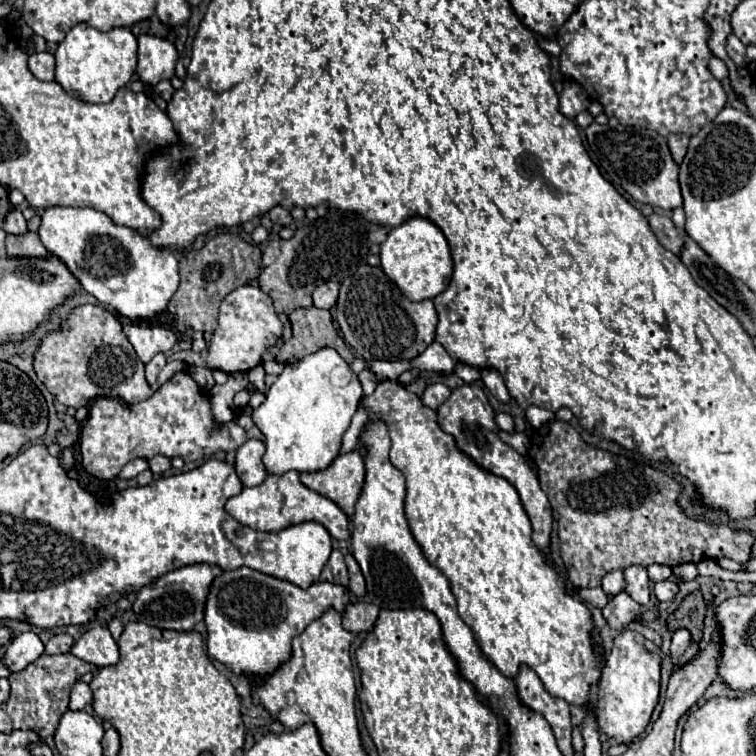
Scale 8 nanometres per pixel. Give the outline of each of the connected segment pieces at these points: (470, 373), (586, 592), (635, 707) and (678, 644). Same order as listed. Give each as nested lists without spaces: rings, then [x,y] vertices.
[[[457,363],[455,367],[455,375],[459,379],[463,379],[465,383],[473,383],[473,381],[479,381],[481,379],[481,371],[471,367],[471,365],[463,365],[463,363]]]
[[[595,587],[595,589],[581,589],[581,591],[579,591],[579,597],[581,597],[583,601],[587,601],[587,603],[597,605],[597,607],[605,607],[607,601],[609,601],[607,593],[605,593],[601,587]]]
[[[625,629],[614,640],[601,671],[601,681],[597,687],[595,717],[599,729],[615,739],[617,743],[631,743],[645,733],[651,713],[659,701],[659,679],[661,679],[661,657],[648,652],[644,647],[644,637]]]
[[[677,629],[671,639],[671,655],[673,655],[675,665],[679,661],[679,655],[683,655],[689,645],[691,645],[691,633],[687,629]]]

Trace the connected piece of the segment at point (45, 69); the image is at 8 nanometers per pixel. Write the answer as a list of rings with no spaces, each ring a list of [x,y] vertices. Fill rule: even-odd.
[[[33,53],[29,57],[29,71],[41,81],[53,81],[55,77],[55,59],[51,53]]]

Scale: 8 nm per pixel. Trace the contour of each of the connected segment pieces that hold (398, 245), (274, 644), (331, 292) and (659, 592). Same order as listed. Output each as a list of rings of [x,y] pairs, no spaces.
[[[411,217],[405,223],[393,227],[387,239],[381,243],[381,267],[395,281],[401,293],[409,301],[433,299],[447,289],[453,275],[453,261],[449,253],[449,243],[443,231],[425,217]]]
[[[249,567],[223,571],[209,587],[205,603],[205,625],[209,631],[207,653],[225,663],[233,673],[267,675],[289,659],[291,639],[329,607],[339,613],[349,603],[349,591],[329,581],[301,589],[289,581],[269,577]]]
[[[329,281],[329,283],[323,283],[315,289],[313,293],[313,305],[317,309],[331,309],[335,305],[339,297],[339,283],[335,281]]]
[[[669,579],[655,583],[655,595],[659,601],[671,601],[679,593],[679,583],[673,583]]]

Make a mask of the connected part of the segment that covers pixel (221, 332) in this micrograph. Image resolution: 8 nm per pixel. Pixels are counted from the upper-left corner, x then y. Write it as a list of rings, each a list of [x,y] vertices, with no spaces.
[[[243,285],[229,293],[219,309],[219,325],[213,333],[211,343],[207,345],[207,367],[219,369],[229,375],[247,373],[253,367],[261,365],[263,355],[275,347],[283,335],[283,323],[275,313],[273,301],[257,285]]]

